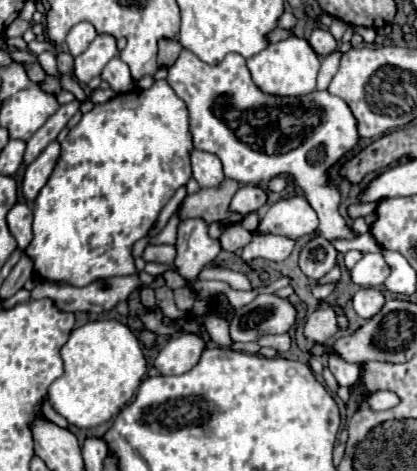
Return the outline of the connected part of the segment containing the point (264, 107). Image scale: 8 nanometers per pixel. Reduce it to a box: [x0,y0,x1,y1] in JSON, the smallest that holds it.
[168,50,360,240]

